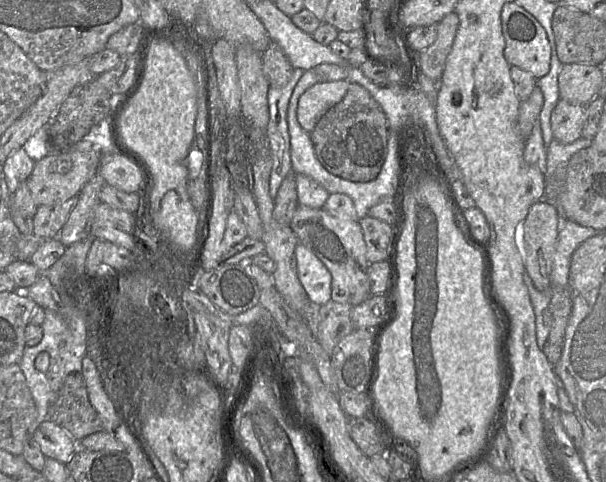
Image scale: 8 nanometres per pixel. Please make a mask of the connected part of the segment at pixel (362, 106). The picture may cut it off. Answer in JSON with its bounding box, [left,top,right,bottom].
[310,83,391,183]

